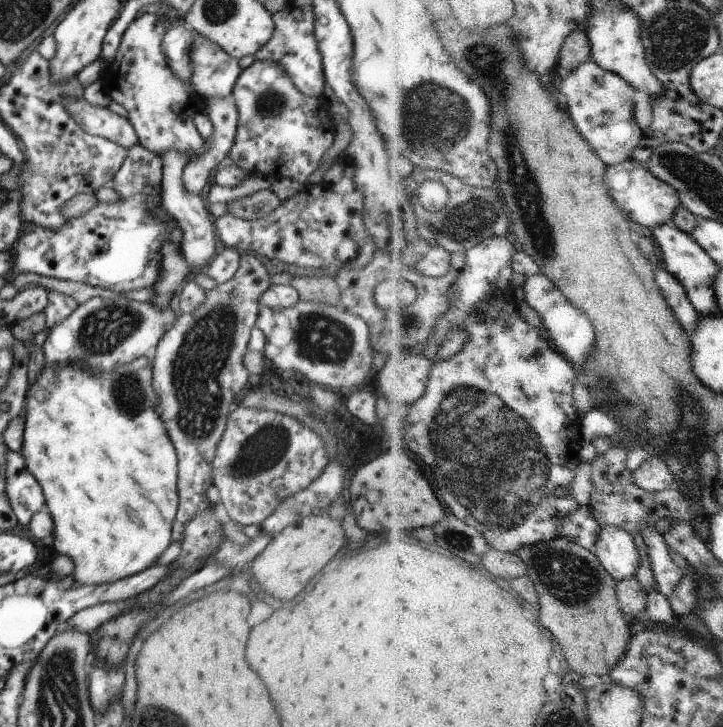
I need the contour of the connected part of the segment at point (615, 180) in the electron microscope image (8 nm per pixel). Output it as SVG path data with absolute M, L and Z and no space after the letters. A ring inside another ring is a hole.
M634 156L623 164L609 166L606 181L610 193L622 211L647 229L673 222L677 211L683 204L681 194L679 196L676 187L657 178L648 166L644 165L641 160L634 159Z

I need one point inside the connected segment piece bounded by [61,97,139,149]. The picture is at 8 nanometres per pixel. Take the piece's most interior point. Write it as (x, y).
(96, 121)

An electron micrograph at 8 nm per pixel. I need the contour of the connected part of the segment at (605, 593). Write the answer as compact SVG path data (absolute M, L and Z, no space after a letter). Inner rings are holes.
M559 537L542 545L528 546L517 554L528 564L529 576L533 579L540 594L540 621L551 634L558 636L558 640L566 648L572 668L582 670L586 676L590 674L609 680L617 667L625 660L637 630L623 610L617 590L619 586L617 579L610 574L593 551L579 546L567 537Z

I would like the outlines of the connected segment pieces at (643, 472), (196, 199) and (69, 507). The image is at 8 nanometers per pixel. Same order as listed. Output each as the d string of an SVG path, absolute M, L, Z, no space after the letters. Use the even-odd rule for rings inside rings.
M651 457L635 472L635 484L649 492L661 492L675 486L674 472L662 458Z
M169 151L158 155L163 160L163 178L161 183L161 206L164 211L178 224L182 232L179 248L183 253L186 263L191 266L200 266L205 272L207 265L218 254L221 246L216 238L215 226L210 222L208 209L200 195L188 193L183 186L182 176L188 156L177 151Z
M145 357L134 360L131 364L118 366L110 373L102 375L90 375L85 369L66 366L54 369L46 364L43 372L35 381L35 384L28 388L25 398L24 433L21 456L25 459L26 469L37 479L45 497L45 507L52 520L56 522L54 528L54 549L60 554L72 556L74 560L74 580L80 584L90 586L101 586L110 582L119 582L124 578L135 576L141 571L147 570L150 566L156 565L161 555L174 544L173 527L179 508L179 495L177 490L177 455L172 442L167 436L162 420L156 412L157 395L154 393L152 360Z

